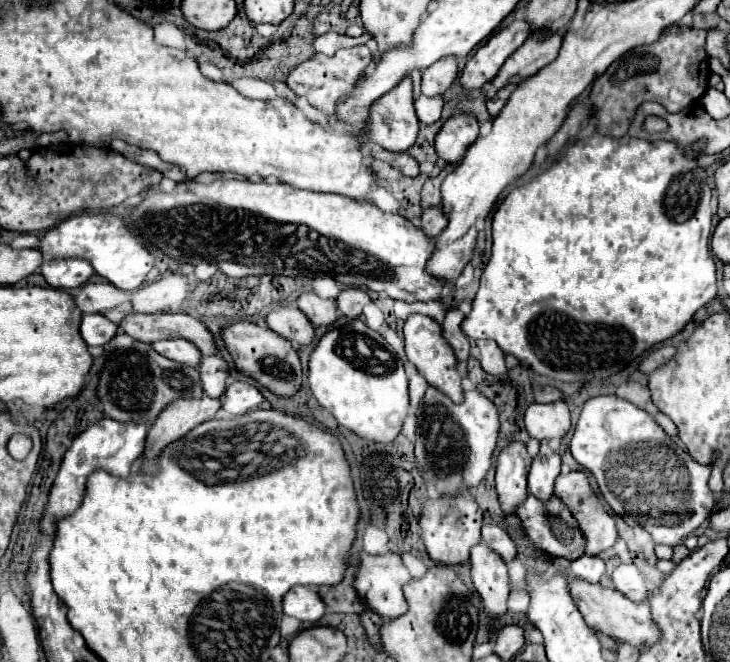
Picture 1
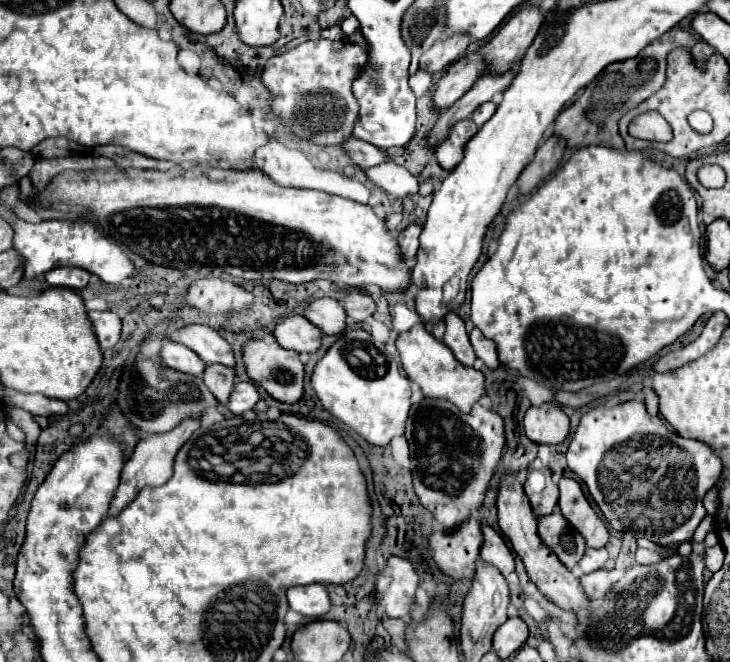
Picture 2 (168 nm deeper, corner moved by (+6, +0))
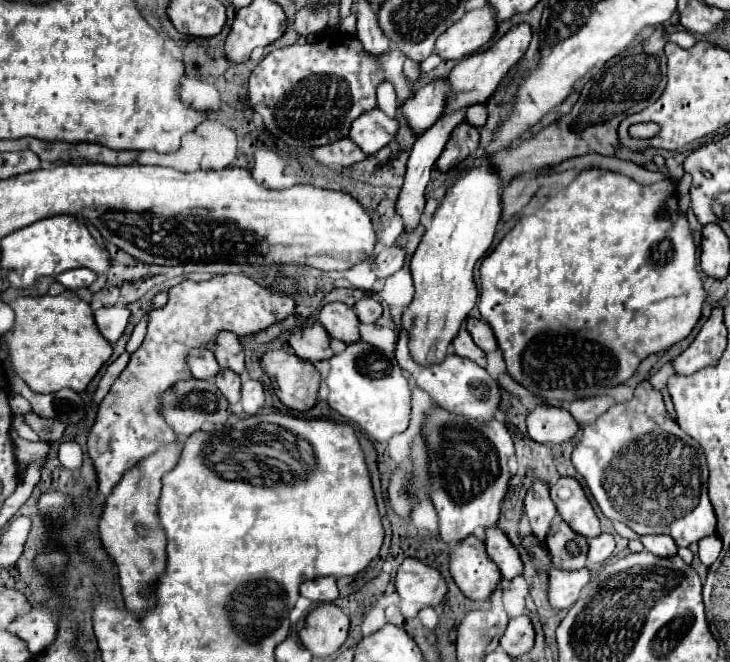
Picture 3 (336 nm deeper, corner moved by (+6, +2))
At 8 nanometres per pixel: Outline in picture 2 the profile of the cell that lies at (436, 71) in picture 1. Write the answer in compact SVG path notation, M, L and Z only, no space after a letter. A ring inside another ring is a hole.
M457 32L447 40L437 40L423 56L421 56L421 68L429 72L443 72L449 64L465 56L467 46L471 44L469 34Z

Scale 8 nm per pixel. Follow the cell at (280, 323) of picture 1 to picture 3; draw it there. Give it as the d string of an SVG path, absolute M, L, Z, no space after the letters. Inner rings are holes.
M311 324L303 330L297 330L293 332L289 338L287 338L287 344L291 346L291 350L303 358L303 360L309 360L309 362L317 362L317 360L327 360L333 350L329 346L329 334L327 330L321 326L321 324Z

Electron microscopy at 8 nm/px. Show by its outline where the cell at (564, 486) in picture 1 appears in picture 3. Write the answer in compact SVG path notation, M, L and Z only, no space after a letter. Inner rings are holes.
M559 478L559 482L551 486L551 500L561 518L581 536L595 538L603 532L589 498L575 478Z

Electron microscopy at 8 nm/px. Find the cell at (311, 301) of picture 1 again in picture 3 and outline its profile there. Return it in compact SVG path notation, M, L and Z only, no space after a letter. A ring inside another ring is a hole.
M329 302L325 304L319 314L317 314L317 322L329 332L329 336L351 344L359 340L359 320L353 312L353 308L345 306L343 302Z

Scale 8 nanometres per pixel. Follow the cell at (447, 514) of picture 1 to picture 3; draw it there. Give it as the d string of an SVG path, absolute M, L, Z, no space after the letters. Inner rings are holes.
M475 534L467 536L461 546L451 548L449 572L461 592L471 600L487 600L501 580L497 564L489 560L483 540Z

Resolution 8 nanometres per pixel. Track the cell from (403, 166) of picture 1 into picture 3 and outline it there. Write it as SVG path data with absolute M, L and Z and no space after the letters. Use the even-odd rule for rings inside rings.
M351 138L335 140L333 144L313 148L311 154L321 164L331 164L331 166L351 166L367 158L367 154Z

